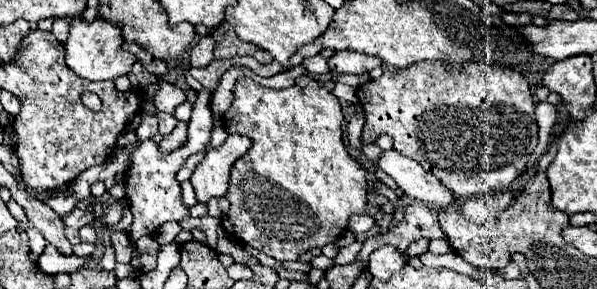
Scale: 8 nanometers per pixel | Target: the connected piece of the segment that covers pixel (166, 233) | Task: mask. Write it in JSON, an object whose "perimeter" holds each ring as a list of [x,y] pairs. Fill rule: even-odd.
{"perimeter":[[[176,221],[164,223],[157,231],[156,240],[160,245],[166,245],[174,241],[174,238],[182,230]]]}

